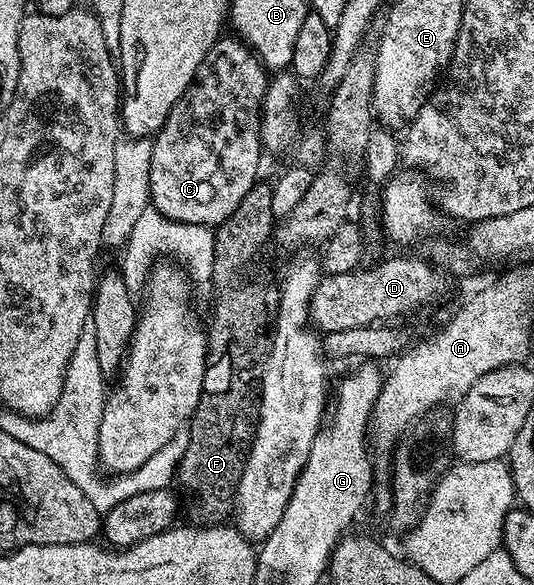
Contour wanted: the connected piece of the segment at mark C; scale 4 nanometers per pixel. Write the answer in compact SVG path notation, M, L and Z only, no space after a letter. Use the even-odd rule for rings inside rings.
M220 37L212 45L212 49L204 53L204 61L200 61L200 69L196 69L188 89L180 97L180 101L176 101L164 125L152 139L151 204L161 215L172 221L204 225L211 229L232 217L232 213L236 213L236 205L244 201L244 193L248 193L248 189L259 182L258 166L262 163L262 155L264 156L260 120L268 71L241 39L226 38Z

